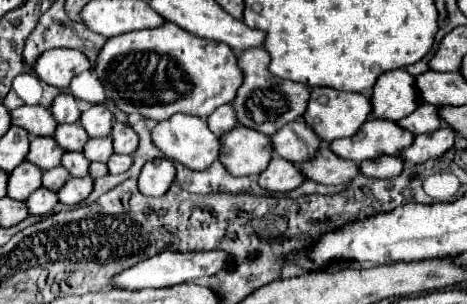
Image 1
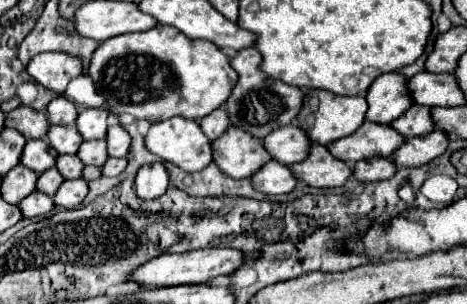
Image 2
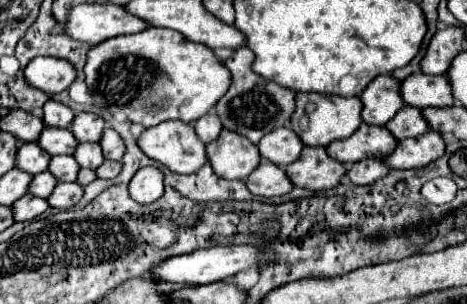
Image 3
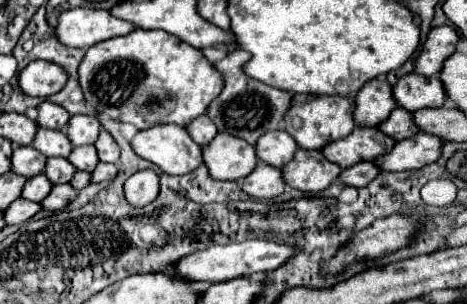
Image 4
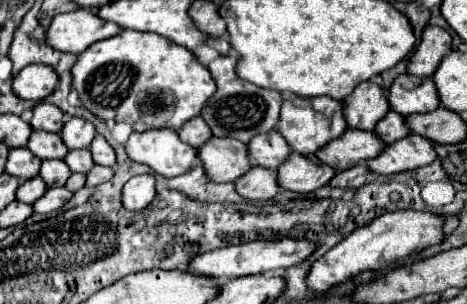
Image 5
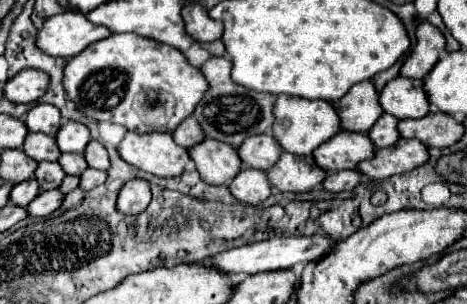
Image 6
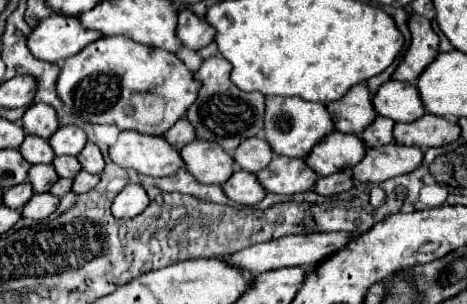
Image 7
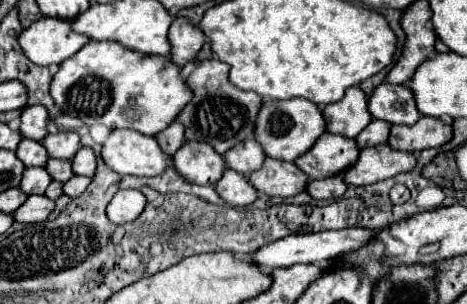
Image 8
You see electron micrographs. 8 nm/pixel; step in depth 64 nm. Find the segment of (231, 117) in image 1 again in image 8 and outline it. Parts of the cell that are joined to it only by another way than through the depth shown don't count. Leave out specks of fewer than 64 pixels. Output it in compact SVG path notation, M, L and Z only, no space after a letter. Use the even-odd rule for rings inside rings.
M178 120L172 122L166 130L162 130L160 134L156 134L158 144L164 148L166 154L174 154L186 140L184 140L184 124L180 124Z

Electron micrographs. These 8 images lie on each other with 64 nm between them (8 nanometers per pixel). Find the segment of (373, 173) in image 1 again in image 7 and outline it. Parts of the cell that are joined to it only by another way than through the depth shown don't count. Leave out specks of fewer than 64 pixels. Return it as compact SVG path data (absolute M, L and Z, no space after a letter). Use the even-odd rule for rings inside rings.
M336 172L336 174L330 174L326 178L320 178L316 182L314 190L322 196L334 196L334 194L350 190L352 186L354 186L354 180L352 180L350 172Z

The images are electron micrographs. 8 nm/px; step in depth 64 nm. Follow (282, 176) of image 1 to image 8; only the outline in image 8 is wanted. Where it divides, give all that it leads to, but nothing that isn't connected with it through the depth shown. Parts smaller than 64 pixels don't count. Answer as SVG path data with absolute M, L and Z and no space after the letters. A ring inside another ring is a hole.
M226 170L224 176L216 182L216 192L232 206L250 206L258 198L256 188L248 184L248 178L232 170Z

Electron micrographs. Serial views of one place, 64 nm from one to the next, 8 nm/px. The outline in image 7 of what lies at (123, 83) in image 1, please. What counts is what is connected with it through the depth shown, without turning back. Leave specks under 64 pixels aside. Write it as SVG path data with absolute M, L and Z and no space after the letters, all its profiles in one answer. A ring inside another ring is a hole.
M126 36L100 38L88 44L80 54L64 62L56 82L56 90L64 106L82 120L90 120L94 124L114 124L120 130L136 130L140 134L154 136L162 136L168 128L172 128L172 124L176 124L176 120L184 118L184 112L188 112L188 108L196 102L196 92L200 92L198 88L200 82L194 78L194 72L190 72L176 54L164 52L162 48L144 48Z

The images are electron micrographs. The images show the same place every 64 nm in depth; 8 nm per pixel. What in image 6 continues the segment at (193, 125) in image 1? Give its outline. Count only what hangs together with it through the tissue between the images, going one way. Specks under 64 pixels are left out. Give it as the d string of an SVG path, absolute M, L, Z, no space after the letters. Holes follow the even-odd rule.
M128 132L118 152L128 164L164 178L180 176L190 162L188 148L176 144L170 132Z

